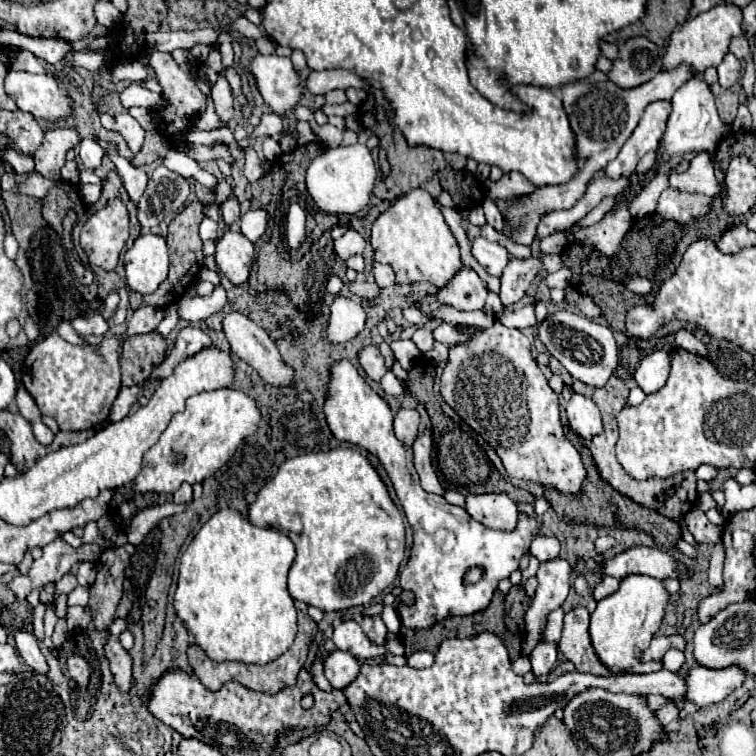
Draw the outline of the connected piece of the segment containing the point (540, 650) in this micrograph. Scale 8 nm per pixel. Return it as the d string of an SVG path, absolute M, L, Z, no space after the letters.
M542 641L534 647L534 651L530 653L530 663L532 663L532 671L536 677L548 675L556 663L556 655L558 655L558 643L548 643Z

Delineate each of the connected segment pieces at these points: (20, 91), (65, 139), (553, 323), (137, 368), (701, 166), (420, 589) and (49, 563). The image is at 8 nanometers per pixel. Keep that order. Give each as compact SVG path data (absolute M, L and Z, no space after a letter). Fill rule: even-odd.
M10 69L6 75L6 91L20 110L34 115L34 119L60 121L74 115L72 97L56 79L48 79L48 75Z
M64 127L64 129L48 131L42 145L34 153L36 171L46 179L60 179L60 169L66 163L64 155L70 149L70 145L76 147L78 143L80 139L74 129Z
M556 311L540 323L538 335L542 343L548 347L548 353L554 355L574 379L590 387L604 387L612 377L614 369L618 367L618 345L610 327L600 325L588 317L570 311Z
M156 331L126 339L120 359L121 384L144 383L166 357L166 341Z
M700 153L698 157L694 157L688 171L684 171L680 175L670 175L669 185L682 189L682 191L704 193L710 197L722 197L722 187L714 177L712 159L708 153Z
M348 359L330 365L324 413L336 439L368 449L380 459L412 527L414 545L406 567L400 571L400 587L412 591L416 603L410 607L400 605L398 613L402 623L412 629L428 629L450 615L472 615L486 609L500 579L510 577L510 573L518 569L520 557L530 549L532 539L540 535L540 523L534 517L520 513L514 531L490 529L474 521L462 507L446 503L442 495L426 493L414 467L412 447L406 447L394 437L392 411L386 399L368 385ZM470 567L482 567L484 575L478 583L466 585L464 575Z
M60 537L48 545L42 547L44 555L40 559L36 559L30 567L30 573L24 577L16 577L10 583L10 589L16 593L16 597L24 599L30 589L40 589L42 585L50 583L50 581L58 581L62 575L66 575L70 571L70 567L74 563L82 563L82 561L98 561L102 547L98 543L84 543L78 549L72 549L68 543L60 541Z

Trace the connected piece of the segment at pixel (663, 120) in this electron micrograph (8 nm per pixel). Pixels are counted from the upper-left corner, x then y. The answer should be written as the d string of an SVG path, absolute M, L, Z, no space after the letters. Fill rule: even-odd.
M654 101L646 107L638 127L628 137L628 141L620 149L618 157L612 163L608 163L606 177L620 179L624 175L630 175L634 171L636 163L640 161L640 157L644 157L648 151L658 147L658 143L666 131L670 111L672 111L670 101Z

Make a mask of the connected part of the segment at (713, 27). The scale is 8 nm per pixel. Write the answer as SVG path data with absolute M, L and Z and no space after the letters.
M720 3L712 7L710 11L700 13L698 17L688 19L682 25L676 25L670 35L670 43L666 47L664 59L662 59L662 71L672 71L672 67L680 67L682 63L686 63L688 67L692 67L694 75L702 75L704 69L718 67L724 55L728 53L730 39L742 35L740 23L742 23L742 11L734 5Z

